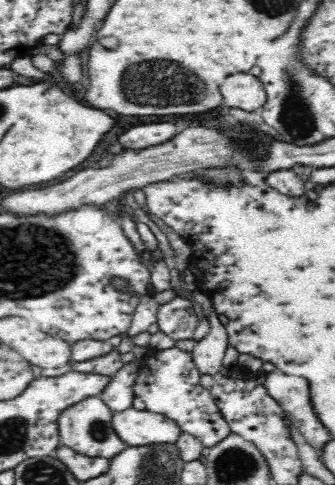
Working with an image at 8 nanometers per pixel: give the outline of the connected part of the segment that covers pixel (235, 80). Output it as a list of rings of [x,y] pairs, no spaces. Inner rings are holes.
[[[250,73],[232,75],[220,91],[226,107],[246,112],[260,111],[267,99],[262,81]]]

